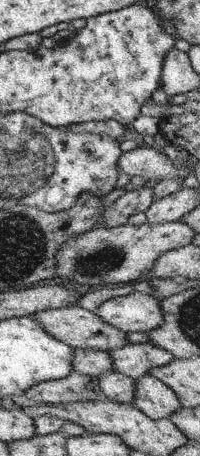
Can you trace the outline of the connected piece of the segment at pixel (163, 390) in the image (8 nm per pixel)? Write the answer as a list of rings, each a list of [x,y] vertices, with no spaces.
[[[150,373],[136,380],[133,406],[153,421],[170,418],[182,407],[177,394]]]

